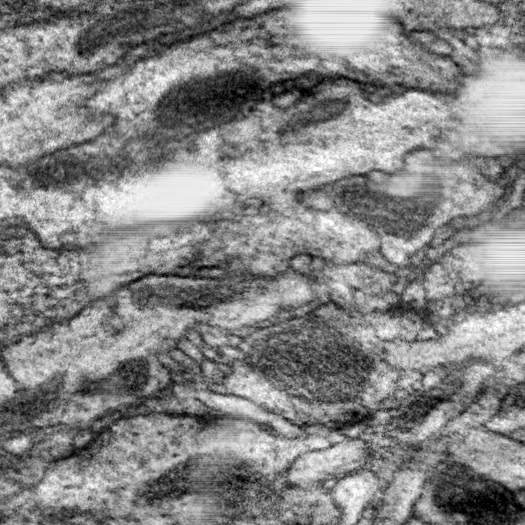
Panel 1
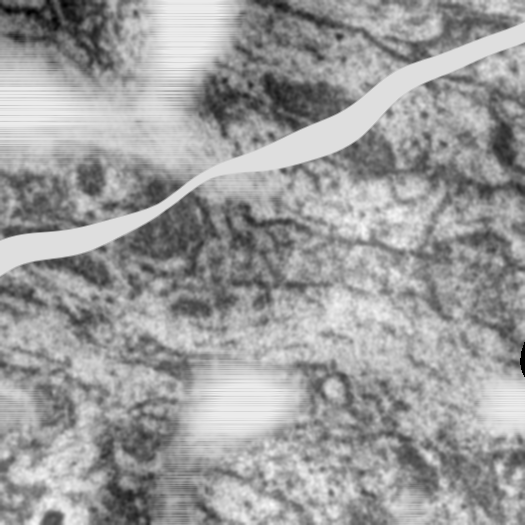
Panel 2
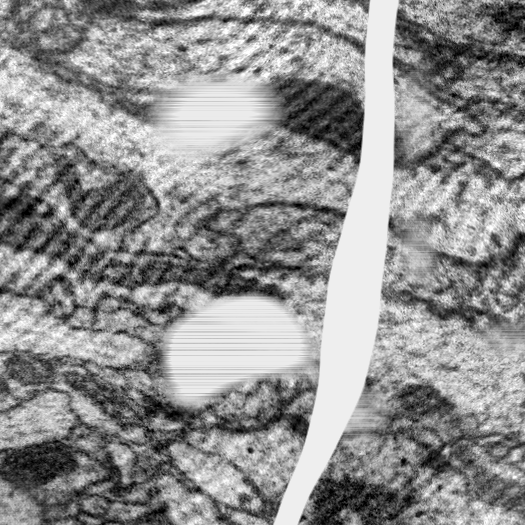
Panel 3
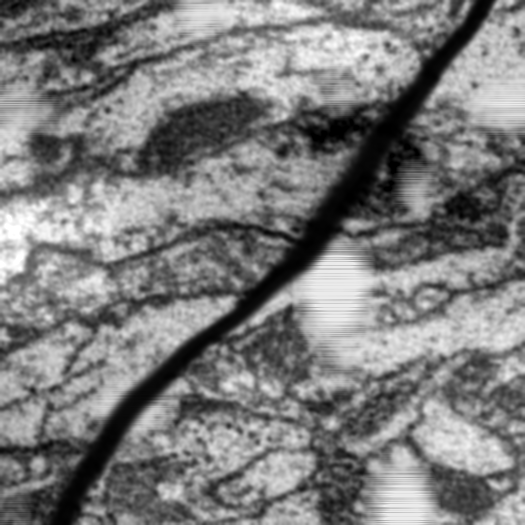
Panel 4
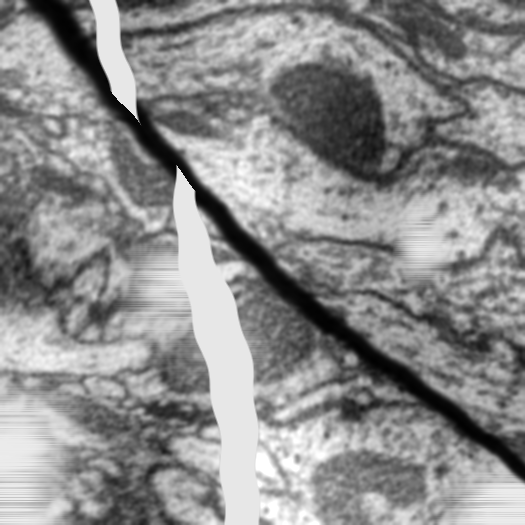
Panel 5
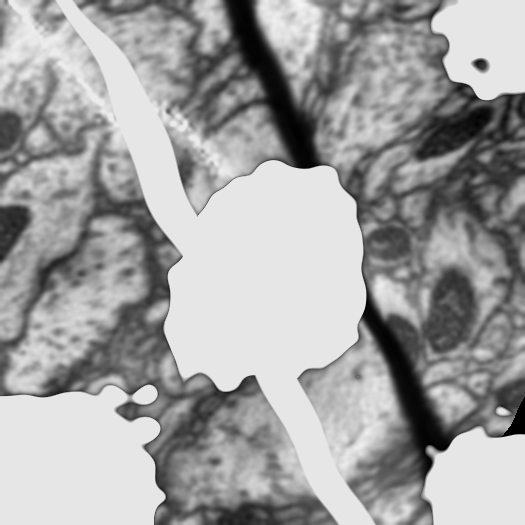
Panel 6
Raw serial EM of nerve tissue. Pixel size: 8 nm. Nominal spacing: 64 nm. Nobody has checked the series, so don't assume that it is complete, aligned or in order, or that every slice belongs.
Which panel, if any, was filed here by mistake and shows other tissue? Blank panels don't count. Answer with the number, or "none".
6

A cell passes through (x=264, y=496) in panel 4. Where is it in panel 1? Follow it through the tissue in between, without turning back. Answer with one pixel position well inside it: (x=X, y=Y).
(x=343, y=458)

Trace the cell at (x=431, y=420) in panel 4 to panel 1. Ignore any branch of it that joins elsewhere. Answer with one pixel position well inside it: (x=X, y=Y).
(x=518, y=465)

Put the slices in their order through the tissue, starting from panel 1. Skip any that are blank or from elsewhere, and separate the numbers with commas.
1, 5, 3, 4, 2

